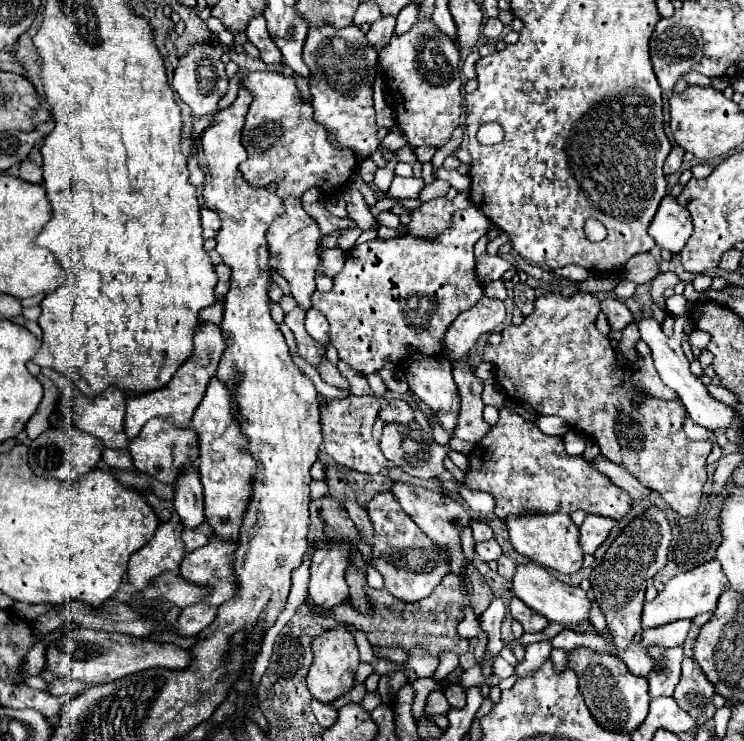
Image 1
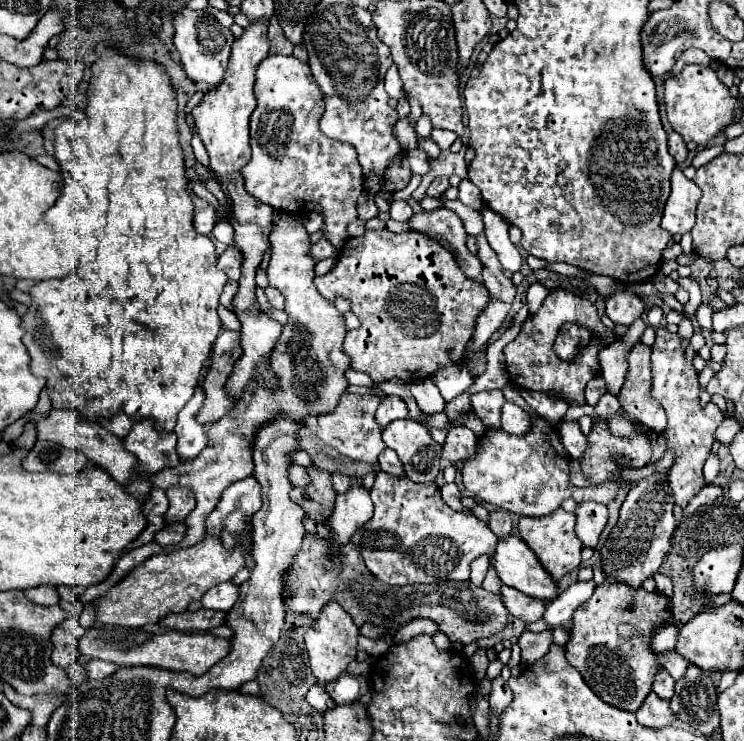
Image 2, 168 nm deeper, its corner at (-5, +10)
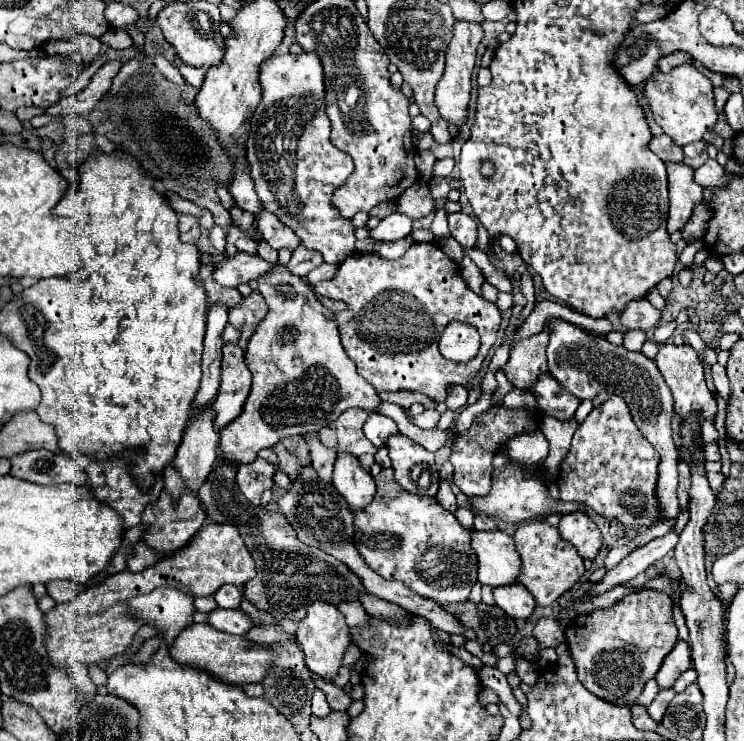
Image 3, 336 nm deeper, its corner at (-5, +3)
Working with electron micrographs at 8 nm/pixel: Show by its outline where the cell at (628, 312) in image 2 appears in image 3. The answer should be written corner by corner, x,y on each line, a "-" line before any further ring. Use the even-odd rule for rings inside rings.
639,299
639,301
631,301
625,311
621,313
621,323
627,329
641,329
641,331
649,331
651,327
655,327
661,319
661,311
655,309
647,299

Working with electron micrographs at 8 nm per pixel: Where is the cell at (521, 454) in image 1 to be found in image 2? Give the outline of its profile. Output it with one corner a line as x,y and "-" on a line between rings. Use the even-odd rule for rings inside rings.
507,384
503,388
505,400
515,402
517,406
523,406
531,414
531,432
523,436
507,434
503,428
487,428
485,434
479,438
479,446
475,454
465,462
461,474
465,488
483,502
489,502
505,512
513,512
519,516
547,516
553,510
561,506
563,500
573,498
575,502
599,502
609,504
615,500
619,492
617,482
605,482
599,486
589,488
577,488
569,480
569,454
561,446
559,432
551,422
537,416
533,408
527,406
527,402
521,398
519,388

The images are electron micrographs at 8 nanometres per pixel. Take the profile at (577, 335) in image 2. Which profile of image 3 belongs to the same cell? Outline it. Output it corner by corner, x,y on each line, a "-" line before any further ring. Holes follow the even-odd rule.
547,319
549,331
549,345
547,345
547,359
549,359
549,373
575,397
579,399
593,399
597,393
607,391
611,395
623,397
627,403
631,417
637,429
647,437
647,441
659,451
659,483
657,483
657,501
661,505
663,517
675,517
679,513
677,501
677,463
679,463
679,449
671,437
671,421
675,415
673,397
663,381
653,359
645,357
643,353
633,353
629,349
611,345
605,337
587,333
585,329
567,323
563,319

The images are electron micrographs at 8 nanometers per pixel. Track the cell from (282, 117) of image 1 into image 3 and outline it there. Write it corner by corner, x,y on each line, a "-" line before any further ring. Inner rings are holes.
305,51
301,55
291,55
291,53
273,55
267,61
263,61
259,81
263,87
263,99
253,113
247,139
247,161
251,167
251,179
255,183
259,201
263,209
275,213
283,225
295,231
303,247
319,251
327,263
341,265
355,251
355,235
351,221
341,217
337,209
331,205
331,195
353,173
353,161
347,153
339,151
329,141
331,125
323,103
325,75
321,59
317,53
305,53

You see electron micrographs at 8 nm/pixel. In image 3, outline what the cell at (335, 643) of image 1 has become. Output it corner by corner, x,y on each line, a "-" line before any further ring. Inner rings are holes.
315,601
315,605
311,605
307,609
307,617
303,617
303,621
297,623
295,637
297,637
297,643
301,645
301,651
305,653
305,663
309,667
309,671
331,681
341,667
341,659
343,659
347,647
351,645
347,623
345,623
345,617
341,615
341,611
335,605
327,605
325,601

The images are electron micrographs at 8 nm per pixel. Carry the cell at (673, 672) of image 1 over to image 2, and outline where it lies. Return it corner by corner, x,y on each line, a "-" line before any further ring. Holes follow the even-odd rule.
659,670
657,676
655,676
655,682
653,682
653,692
657,692
661,698
671,700
673,690
675,690
675,680
673,680
673,676
671,676
667,670

